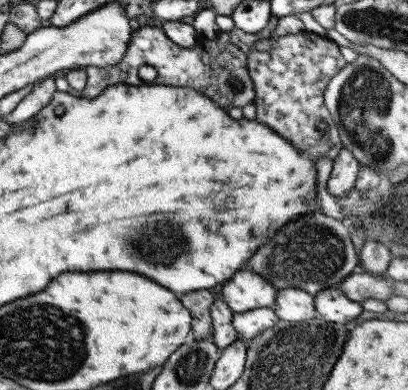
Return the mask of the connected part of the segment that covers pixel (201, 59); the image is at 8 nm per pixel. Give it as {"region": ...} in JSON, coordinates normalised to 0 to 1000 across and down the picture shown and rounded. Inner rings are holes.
{"region":[[[370,51],[343,54],[343,67],[321,79],[311,126],[297,146],[297,156],[257,177],[238,172],[201,174],[211,190],[208,223],[199,231],[201,249],[228,254],[267,221],[306,215],[341,223],[360,215],[463,226],[517,256],[539,282],[559,287],[566,277],[591,279],[618,267],[623,256],[620,215],[610,200],[603,172],[603,144],[620,121],[620,110],[635,105],[645,87],[605,87],[571,69],[561,79],[537,79],[522,103],[483,95],[468,123],[449,123],[419,108],[400,85],[390,64]],[[341,169],[370,169],[380,174],[380,205],[350,208],[336,192]]]}

